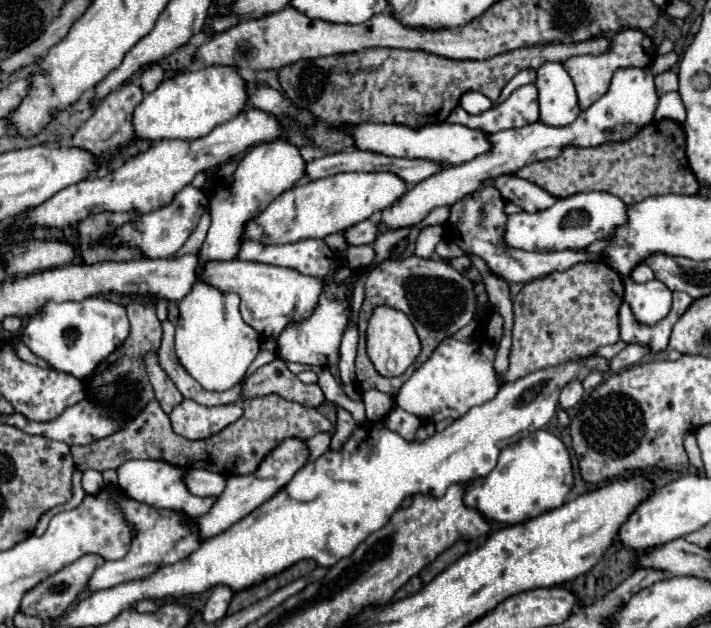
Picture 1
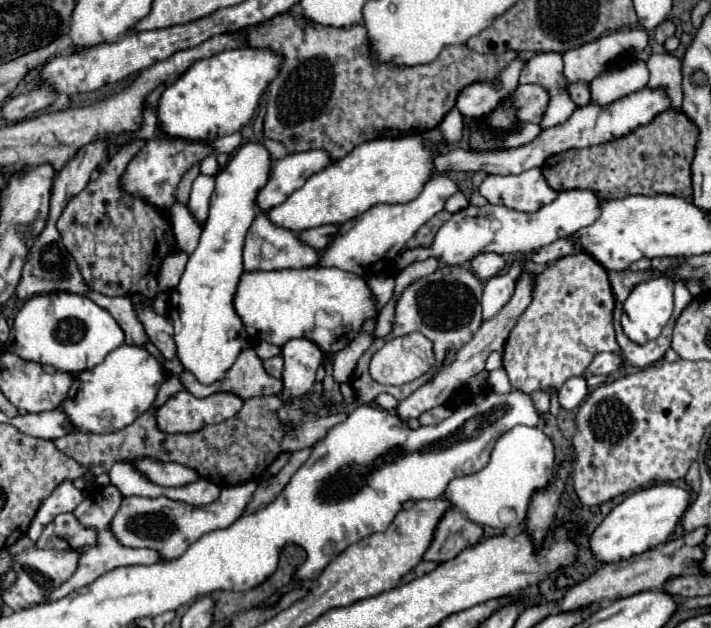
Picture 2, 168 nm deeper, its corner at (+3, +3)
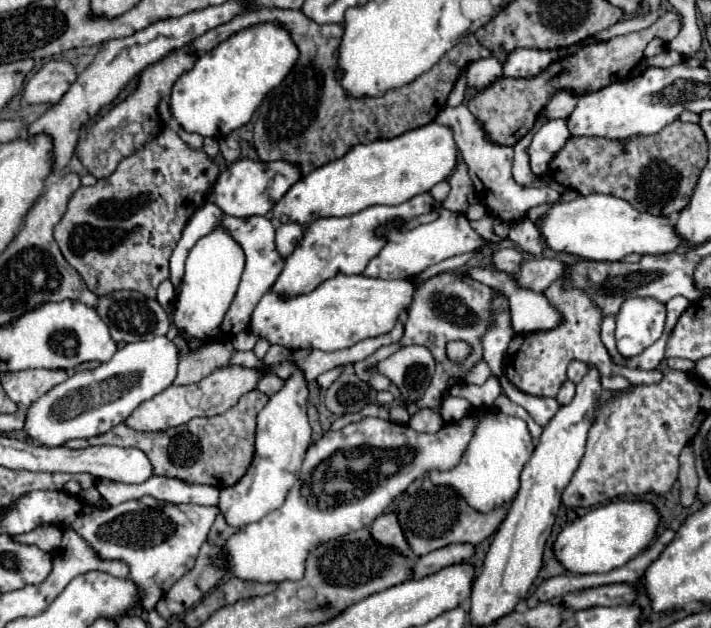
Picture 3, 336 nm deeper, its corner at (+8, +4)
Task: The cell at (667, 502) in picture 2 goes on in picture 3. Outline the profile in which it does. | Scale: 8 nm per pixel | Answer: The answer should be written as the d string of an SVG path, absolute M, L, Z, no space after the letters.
M617 500L589 510L565 526L555 540L557 560L573 574L611 572L625 566L631 558L641 554L655 538L659 526L659 510L653 502L645 500Z

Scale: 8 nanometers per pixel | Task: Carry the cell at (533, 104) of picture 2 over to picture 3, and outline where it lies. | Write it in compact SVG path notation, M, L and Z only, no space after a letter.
M557 92L545 104L545 108L541 112L541 118L543 116L547 116L547 118L567 118L573 112L577 100L579 100L579 96L575 96L573 92Z

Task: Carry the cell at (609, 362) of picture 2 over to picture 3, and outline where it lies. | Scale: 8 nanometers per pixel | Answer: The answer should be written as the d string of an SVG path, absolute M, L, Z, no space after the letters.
M571 362L569 370L567 370L567 378L575 384L579 384L579 380L583 380L583 376L587 376L587 368L591 368L591 364L587 362Z

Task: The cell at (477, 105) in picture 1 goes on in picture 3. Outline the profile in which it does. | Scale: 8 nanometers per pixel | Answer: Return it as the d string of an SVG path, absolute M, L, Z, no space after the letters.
M497 58L477 60L477 62L469 64L465 76L467 76L469 90L487 88L487 84L491 84L491 80L499 80L499 76L503 76L503 64Z

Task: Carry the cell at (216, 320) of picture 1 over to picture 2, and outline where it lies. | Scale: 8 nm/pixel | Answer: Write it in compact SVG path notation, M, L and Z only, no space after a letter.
M260 143L242 145L226 169L216 175L208 219L196 251L190 255L186 271L176 289L168 293L168 315L174 321L174 341L178 357L200 383L212 383L232 367L236 357L252 345L240 317L234 311L234 293L244 273L242 247L248 225L256 217L256 189L268 181L270 155Z

